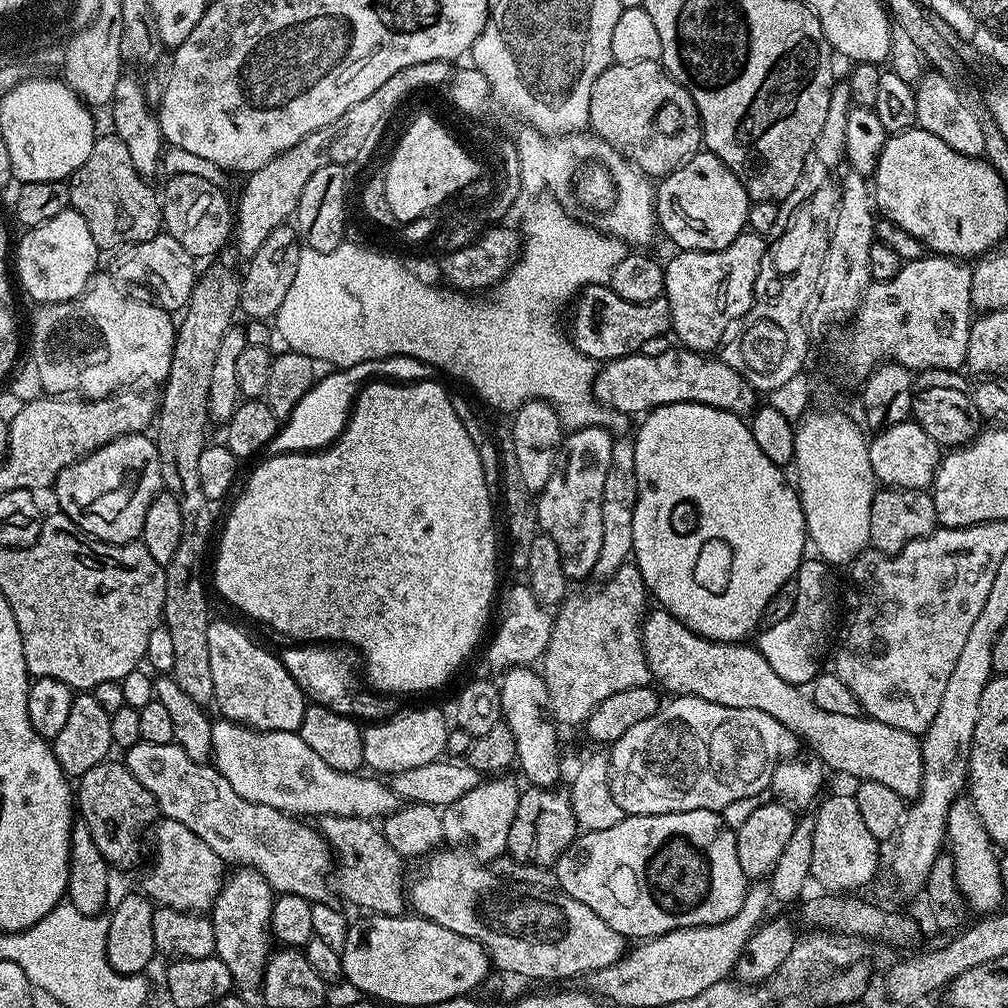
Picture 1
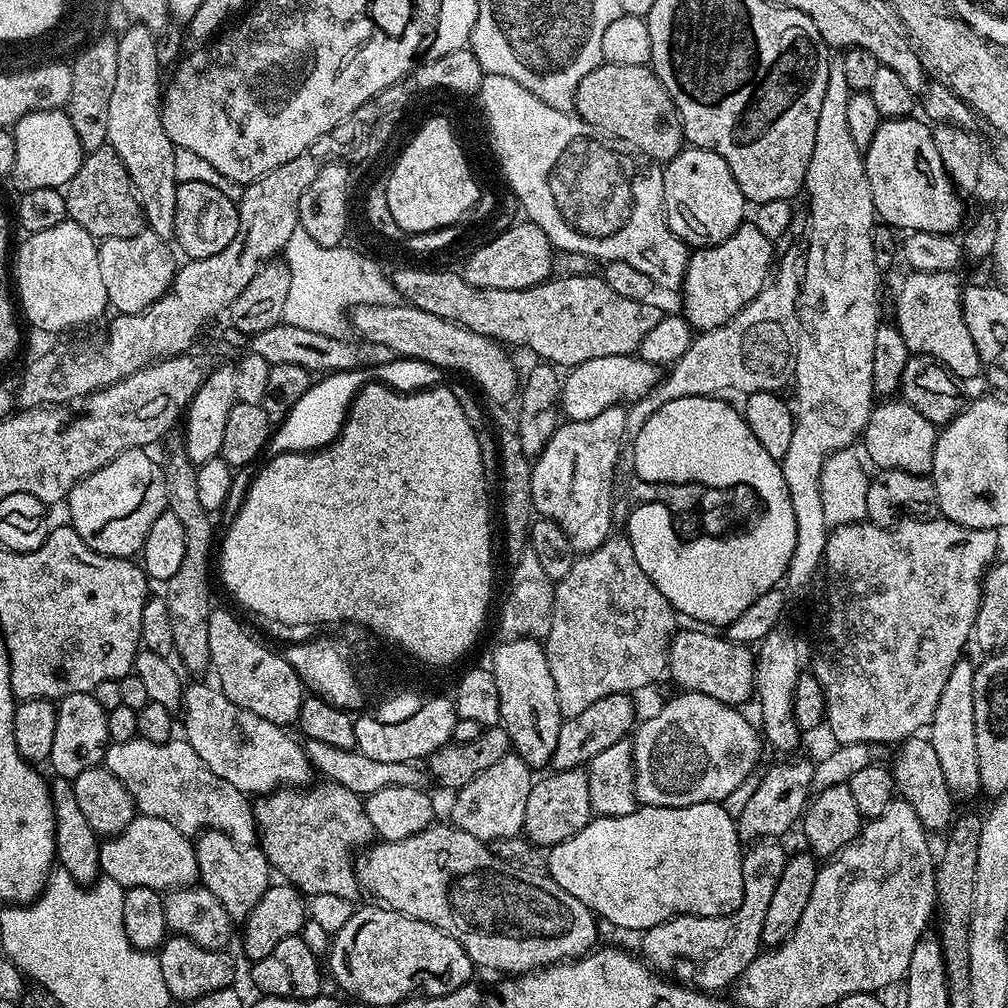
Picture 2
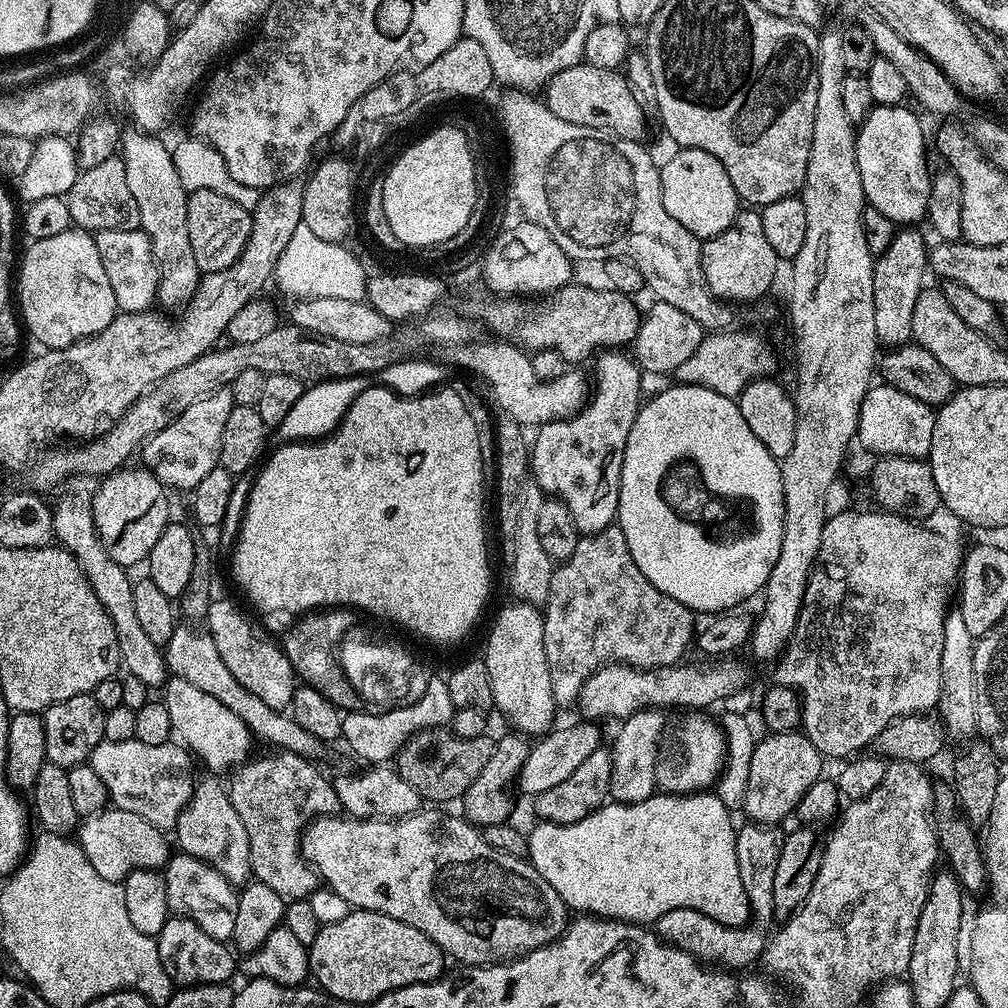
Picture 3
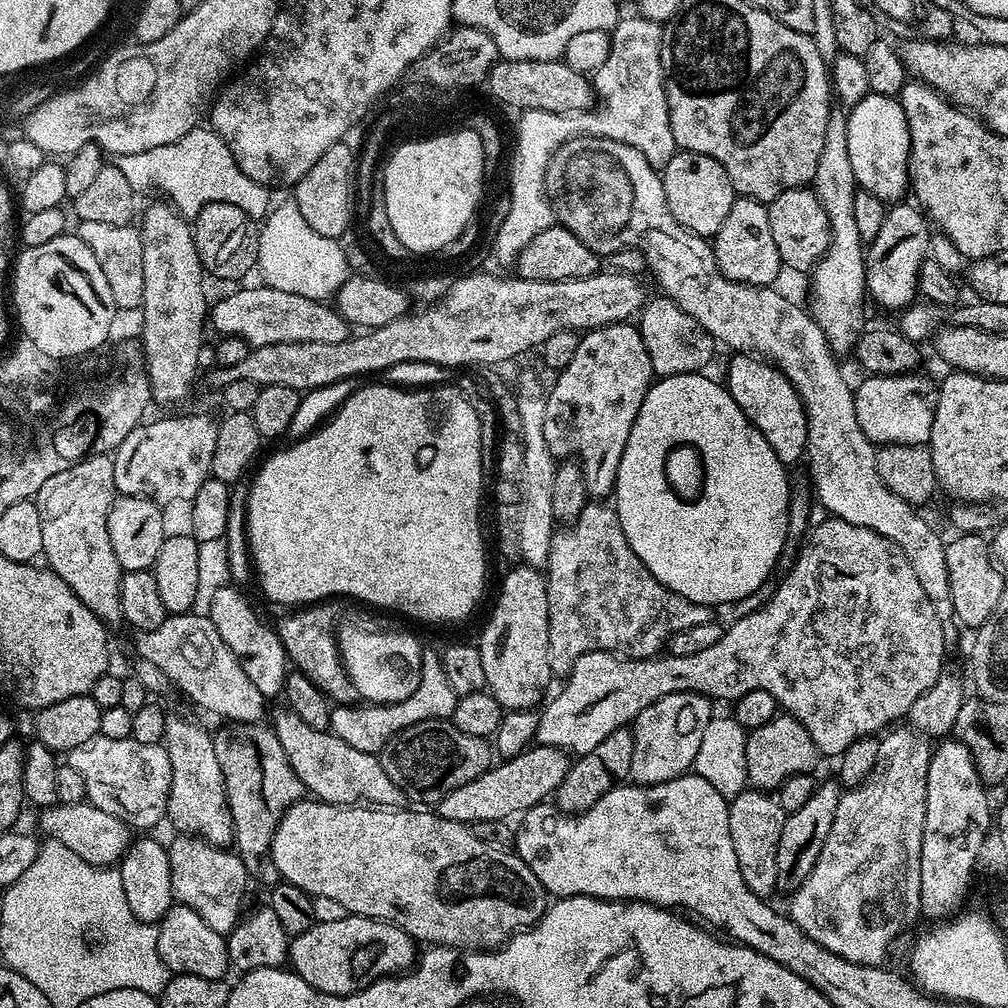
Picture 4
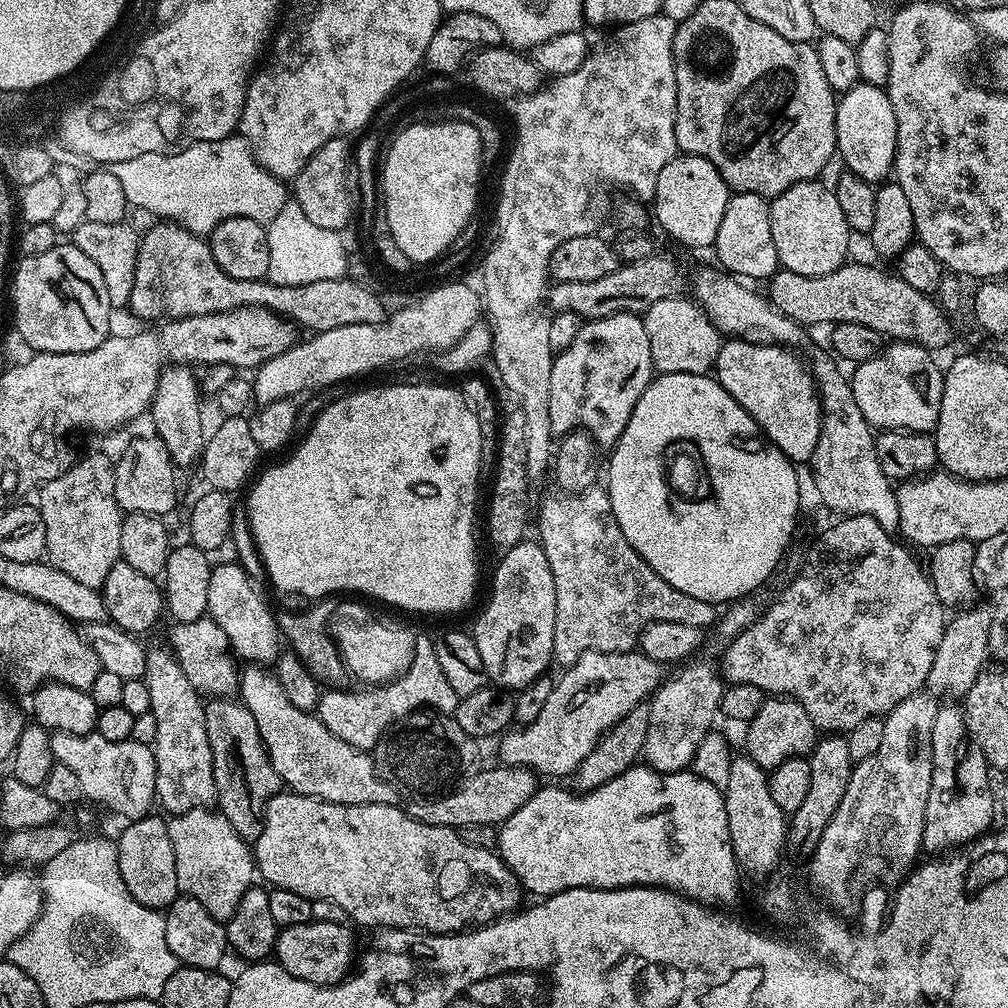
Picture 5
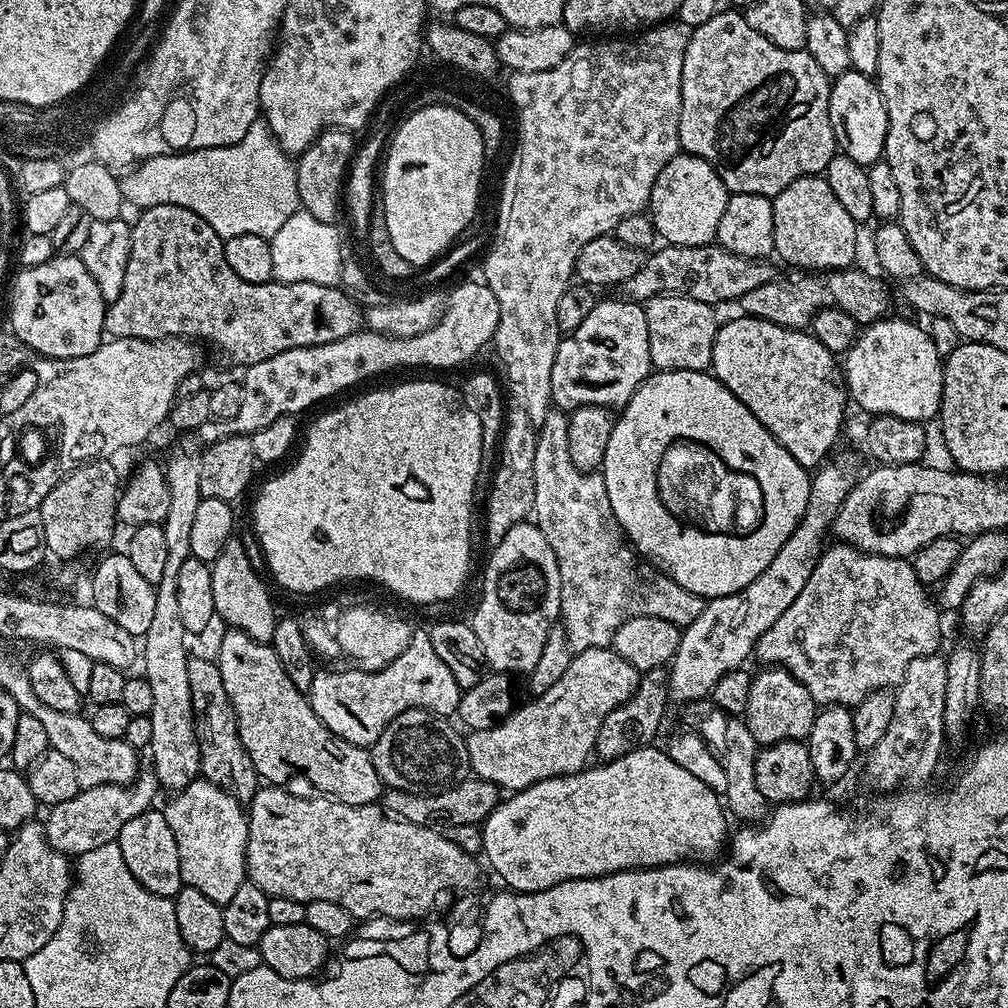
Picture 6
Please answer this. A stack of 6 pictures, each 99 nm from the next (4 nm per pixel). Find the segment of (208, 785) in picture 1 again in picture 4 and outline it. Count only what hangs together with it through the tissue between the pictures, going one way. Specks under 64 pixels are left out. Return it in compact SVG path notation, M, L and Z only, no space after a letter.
M98 735L70 749L66 762L82 774L87 803L125 820L129 829L152 830L148 828L165 819L170 794L170 754L166 754L163 743L143 744L131 738L115 740Z

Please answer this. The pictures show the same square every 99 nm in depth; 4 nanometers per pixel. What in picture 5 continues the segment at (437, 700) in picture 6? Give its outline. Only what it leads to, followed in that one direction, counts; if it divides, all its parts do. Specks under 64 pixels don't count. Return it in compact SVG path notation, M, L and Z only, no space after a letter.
M423 634L416 637L416 649L409 669L400 677L381 683L379 686L361 687L361 692L353 690L328 690L321 695L318 715L320 721L342 742L365 750L375 749L384 733L412 712L435 710L440 714L452 714L456 711L458 697L454 694L446 674L442 674L442 665L436 657L436 645L433 637Z

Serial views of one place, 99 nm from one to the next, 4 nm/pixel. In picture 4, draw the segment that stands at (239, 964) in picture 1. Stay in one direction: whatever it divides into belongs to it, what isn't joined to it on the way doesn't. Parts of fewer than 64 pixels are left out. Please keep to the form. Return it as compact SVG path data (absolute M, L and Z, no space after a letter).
M168 716L164 739L166 754L170 754L170 794L168 795L167 823L172 823L177 833L199 836L216 848L228 848L235 841L234 818L224 789L222 766L214 754L213 733L199 728L184 716Z

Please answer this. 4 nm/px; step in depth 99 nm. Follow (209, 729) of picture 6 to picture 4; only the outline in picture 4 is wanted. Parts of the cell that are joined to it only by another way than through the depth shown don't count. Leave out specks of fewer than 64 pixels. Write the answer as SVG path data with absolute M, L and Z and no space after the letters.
M225 723L224 728L215 729L212 741L214 754L218 754L218 766L222 766L222 778L226 798L230 806L230 814L234 818L234 851L242 858L249 877L253 881L261 880L265 886L271 886L280 880L278 870L272 861L272 835L276 833L278 822L283 818L284 811L299 800L305 799L304 783L294 774L286 752L282 750L282 742L278 742L275 732L267 723L234 724Z

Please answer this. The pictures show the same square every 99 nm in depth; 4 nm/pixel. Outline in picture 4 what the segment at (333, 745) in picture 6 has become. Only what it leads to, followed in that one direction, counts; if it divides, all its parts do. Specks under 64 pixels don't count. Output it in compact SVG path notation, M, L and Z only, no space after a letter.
M281 706L273 714L272 720L270 716L270 727L275 732L278 742L282 742L282 750L286 752L286 758L290 762L294 774L298 774L305 789L315 799L324 800L328 804L375 806L389 810L400 810L405 807L406 801L402 790L398 790L398 786L394 786L394 782L390 782L386 770L382 770L379 755L354 750L354 746L346 746L346 742L342 742L342 738L332 735L331 731L323 732L314 730L314 726L306 726L306 722L302 722L302 718L298 718L298 714L294 714L287 706Z

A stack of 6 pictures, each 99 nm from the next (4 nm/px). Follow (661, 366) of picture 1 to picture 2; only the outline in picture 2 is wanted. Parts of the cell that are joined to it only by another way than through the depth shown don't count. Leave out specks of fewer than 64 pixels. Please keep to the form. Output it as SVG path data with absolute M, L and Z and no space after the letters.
M636 354L614 358L590 358L590 362L577 364L569 372L572 373L568 377L563 377L559 398L559 411L569 421L598 418L602 410L610 410L642 399L662 377L661 369L657 365L640 359Z

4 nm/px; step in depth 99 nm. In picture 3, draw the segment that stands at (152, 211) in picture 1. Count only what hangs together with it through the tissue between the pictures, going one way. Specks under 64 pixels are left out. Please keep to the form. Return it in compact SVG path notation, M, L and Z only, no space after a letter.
M119 155L106 158L106 162L98 166L83 169L77 175L74 186L70 186L66 199L73 225L85 232L95 234L102 230L130 230L139 225L138 206L134 202L134 194L130 194L130 186L126 186L124 161Z

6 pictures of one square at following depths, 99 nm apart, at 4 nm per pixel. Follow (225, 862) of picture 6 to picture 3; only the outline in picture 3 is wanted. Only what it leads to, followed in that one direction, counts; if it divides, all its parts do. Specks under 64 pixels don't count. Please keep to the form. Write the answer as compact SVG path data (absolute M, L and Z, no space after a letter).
M172 854L162 869L166 882L166 902L169 913L190 918L210 934L210 938L231 941L234 934L234 916L238 911L237 889L214 866L193 856Z

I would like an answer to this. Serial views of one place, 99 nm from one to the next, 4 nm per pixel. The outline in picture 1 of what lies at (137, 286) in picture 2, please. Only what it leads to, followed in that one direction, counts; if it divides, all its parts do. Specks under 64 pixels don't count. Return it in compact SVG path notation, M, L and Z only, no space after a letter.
M161 234L141 244L133 244L127 251L117 251L115 256L117 272L115 275L124 276L129 268L138 279L145 280L152 287L152 292L156 295L153 296L155 303L161 308L176 314L188 307L188 299L198 279L198 271L196 272L198 260L190 254L190 250L186 250L186 246L182 246L182 242L178 242L178 238Z

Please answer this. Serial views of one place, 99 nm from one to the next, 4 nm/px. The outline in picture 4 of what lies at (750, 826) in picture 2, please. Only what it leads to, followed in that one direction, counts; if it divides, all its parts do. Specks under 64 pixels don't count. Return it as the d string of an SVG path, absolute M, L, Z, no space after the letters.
M778 714L764 726L748 732L746 768L749 785L757 791L772 792L784 784L785 779L798 773L813 773L820 759L814 740L797 719Z

